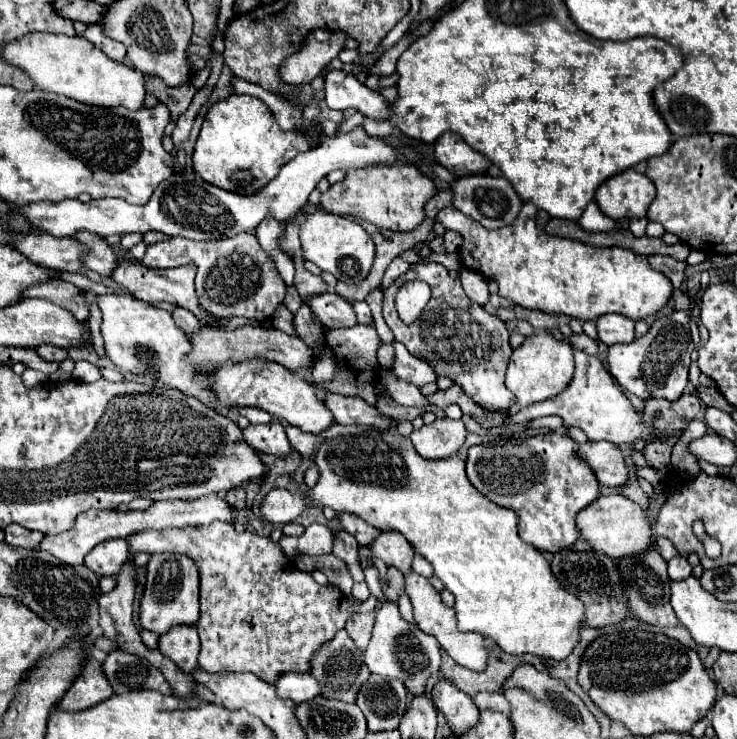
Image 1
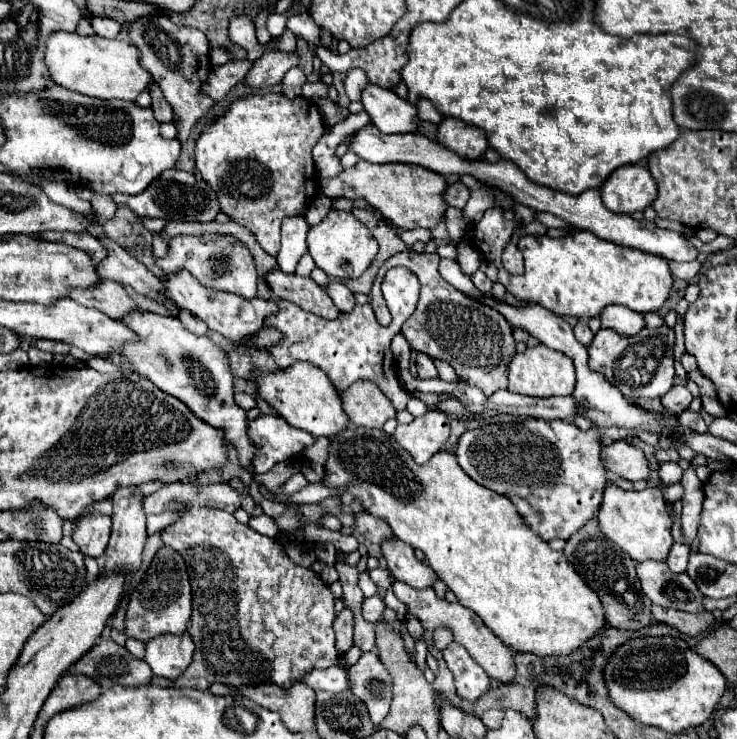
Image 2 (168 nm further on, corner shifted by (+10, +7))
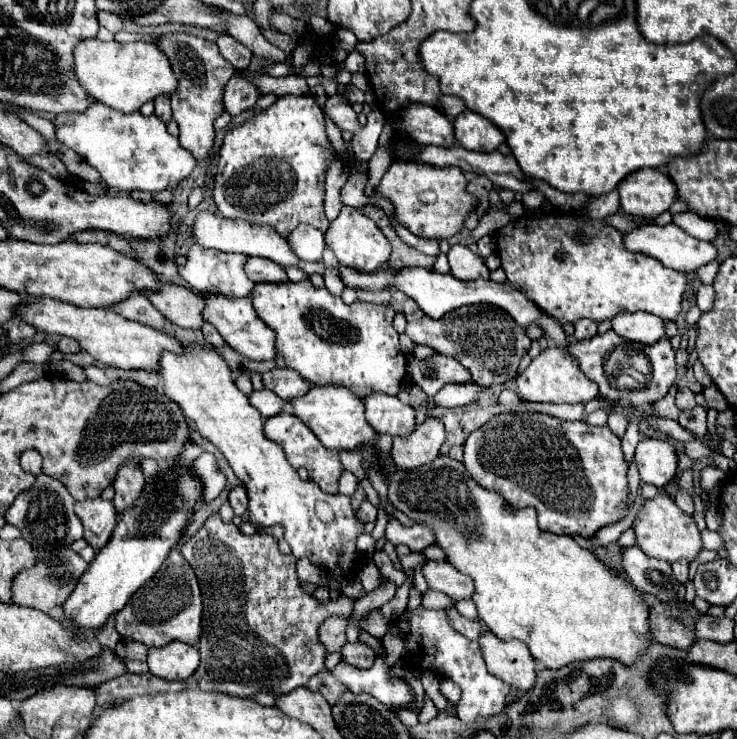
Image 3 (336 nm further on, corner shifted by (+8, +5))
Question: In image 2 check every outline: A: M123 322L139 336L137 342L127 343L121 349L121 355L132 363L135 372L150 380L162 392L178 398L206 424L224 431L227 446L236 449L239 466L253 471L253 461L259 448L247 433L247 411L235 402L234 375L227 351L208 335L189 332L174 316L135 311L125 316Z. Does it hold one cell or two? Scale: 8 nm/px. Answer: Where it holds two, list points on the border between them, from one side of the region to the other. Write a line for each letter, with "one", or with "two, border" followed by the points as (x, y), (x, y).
A: one

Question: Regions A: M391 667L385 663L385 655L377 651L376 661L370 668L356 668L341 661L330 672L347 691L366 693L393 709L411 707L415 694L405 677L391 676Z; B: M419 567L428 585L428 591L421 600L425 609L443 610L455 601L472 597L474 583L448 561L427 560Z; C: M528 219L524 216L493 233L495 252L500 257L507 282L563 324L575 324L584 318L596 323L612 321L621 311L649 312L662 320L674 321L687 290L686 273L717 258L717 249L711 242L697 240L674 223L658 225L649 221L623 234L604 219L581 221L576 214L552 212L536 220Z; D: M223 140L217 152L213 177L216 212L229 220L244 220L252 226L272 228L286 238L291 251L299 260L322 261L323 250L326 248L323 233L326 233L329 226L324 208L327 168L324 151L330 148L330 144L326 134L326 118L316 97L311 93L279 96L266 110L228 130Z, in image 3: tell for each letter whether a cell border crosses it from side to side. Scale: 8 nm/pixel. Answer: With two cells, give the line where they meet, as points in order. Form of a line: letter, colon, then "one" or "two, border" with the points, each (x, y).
A: one
B: two, border (428, 590), (441, 591), (453, 602)
C: two, border (623, 234), (622, 244), (628, 250), (646, 253), (685, 274)
D: two, border (322, 233), (308, 223), (300, 223), (286, 238)

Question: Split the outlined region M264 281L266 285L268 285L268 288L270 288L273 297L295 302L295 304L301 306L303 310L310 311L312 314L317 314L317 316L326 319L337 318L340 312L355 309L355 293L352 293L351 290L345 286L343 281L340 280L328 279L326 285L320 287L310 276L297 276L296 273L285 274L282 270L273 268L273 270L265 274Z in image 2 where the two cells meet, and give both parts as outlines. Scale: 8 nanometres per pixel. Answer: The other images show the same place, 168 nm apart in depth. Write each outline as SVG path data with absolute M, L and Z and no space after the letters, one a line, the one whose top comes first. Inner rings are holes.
M273 268L264 276L264 281L273 297L287 299L310 311L317 316L333 319L340 315L334 302L323 287L320 287L310 276L297 276L296 273L285 274L278 268Z
M328 279L328 282L326 282L323 288L325 294L330 296L332 302L334 302L336 308L338 308L340 312L352 311L352 309L355 309L355 293L352 293L351 290L345 286L343 281Z

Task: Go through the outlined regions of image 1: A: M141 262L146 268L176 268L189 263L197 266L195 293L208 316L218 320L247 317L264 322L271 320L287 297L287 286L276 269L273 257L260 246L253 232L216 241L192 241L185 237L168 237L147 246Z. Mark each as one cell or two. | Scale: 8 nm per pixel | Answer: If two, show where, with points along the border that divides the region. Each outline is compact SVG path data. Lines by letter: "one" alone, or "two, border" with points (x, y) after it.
A: one

